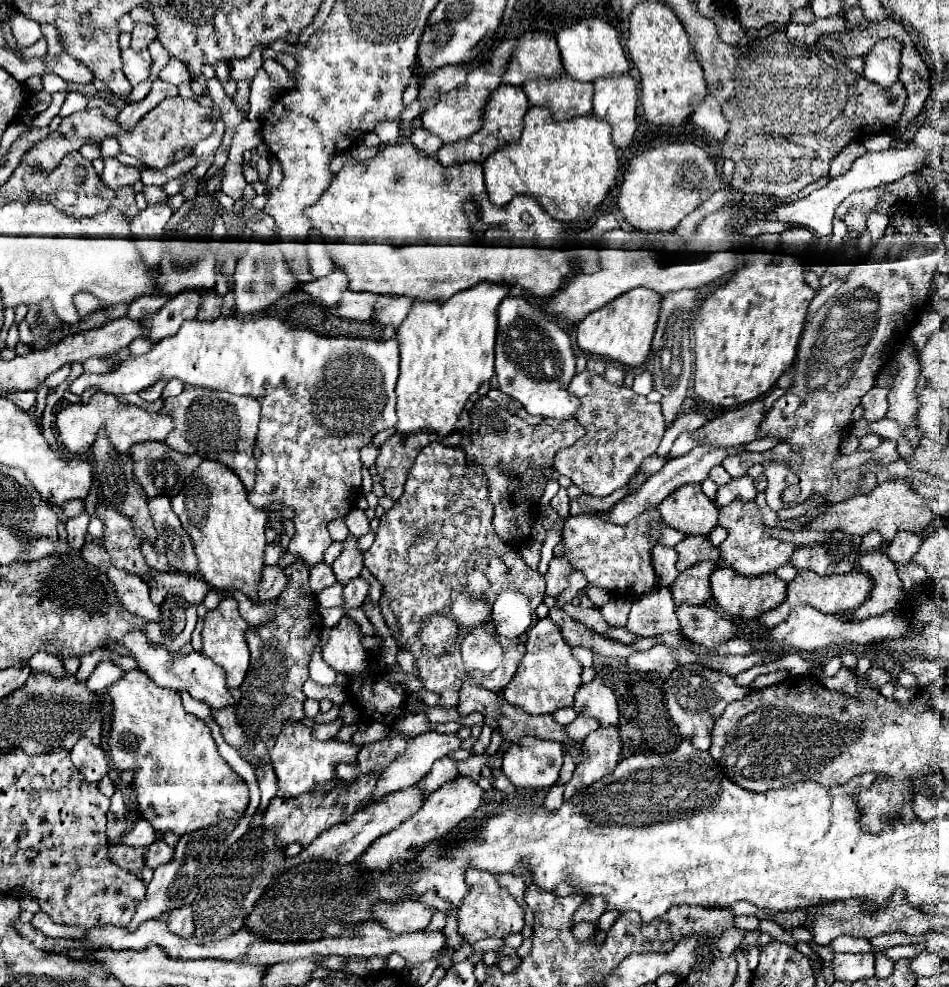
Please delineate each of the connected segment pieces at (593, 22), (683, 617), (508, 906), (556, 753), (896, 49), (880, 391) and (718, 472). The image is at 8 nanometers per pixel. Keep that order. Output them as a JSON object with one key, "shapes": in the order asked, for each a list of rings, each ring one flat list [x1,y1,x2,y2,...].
{"shapes":[[[584,18,573,26,565,26,557,34,557,44,561,48,565,70,573,80,595,82,597,78,603,78,603,76,629,74,629,60,621,46,619,32,600,18]],[[679,606,677,608,677,618,681,622,681,634,685,638,689,638,691,642,703,646,703,648,719,648,721,644,725,644,727,640,731,640,735,636,735,628,729,620,725,620,719,612,707,608,707,606]],[[467,870,465,882,471,886,467,896,463,896,459,904,459,914,457,914,457,934,470,944,481,940,481,938,505,938,509,934,521,932,525,926,523,920,523,910,521,906,495,882,491,872,481,872,481,870]],[[523,740,523,748,509,748,503,756,503,774,517,788,551,788,563,766,559,744]],[[895,38,881,40,875,48,865,56,865,72,863,76,875,84,891,86,899,78,901,70,901,52,903,44]],[[875,386,871,392,867,392,867,396,863,396,863,418,869,422,881,420,885,418,887,412,887,394,889,388,883,386]],[[715,466,715,468,711,468,709,478,711,478,717,486,725,486,725,484,731,480,731,476,727,476,727,472,725,472,723,466]]]}

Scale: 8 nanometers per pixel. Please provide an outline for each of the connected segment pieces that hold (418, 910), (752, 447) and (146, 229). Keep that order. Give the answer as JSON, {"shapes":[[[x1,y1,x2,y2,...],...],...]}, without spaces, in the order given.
{"shapes":[[[399,900,395,904,391,902,377,902,371,908,371,916,387,930,391,932,415,932,427,928,431,920,429,906,413,900]],[[767,438,767,440,753,440,753,442,749,442,749,444,742,445,742,449,747,451,765,452,771,450,773,446,775,446,775,440]],[[157,204,147,206,143,212,139,212,131,220,131,234,133,236,165,236,165,224,171,218,169,204]]]}

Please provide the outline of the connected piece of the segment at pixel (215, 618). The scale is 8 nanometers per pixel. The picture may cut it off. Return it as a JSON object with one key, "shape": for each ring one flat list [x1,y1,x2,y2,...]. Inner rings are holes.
{"shape":[[227,596,225,600,221,600,221,604,215,610,207,612,203,622,205,622,205,626,203,626,203,656,211,658,215,664,219,664,225,670,229,688,239,688,249,670,249,648,245,642,247,622,239,616,237,600,233,596]]}

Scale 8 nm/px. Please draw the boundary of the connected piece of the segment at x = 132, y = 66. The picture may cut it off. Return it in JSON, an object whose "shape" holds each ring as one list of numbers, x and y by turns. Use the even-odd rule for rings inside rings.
{"shape":[[131,48,123,50,121,52,123,56,123,74,127,76,127,80,137,86,139,82,147,80,149,78,149,72,151,72,151,56,147,50,143,52,133,52]]}

